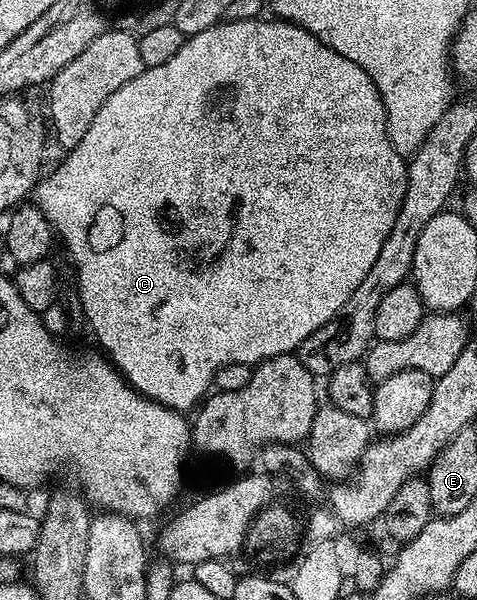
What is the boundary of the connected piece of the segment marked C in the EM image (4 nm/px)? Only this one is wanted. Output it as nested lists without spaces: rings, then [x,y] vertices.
[[[267,16],[250,18],[249,20],[233,20],[228,22],[220,20],[215,25],[205,28],[201,32],[190,35],[184,41],[181,52],[173,56],[165,64],[146,67],[135,77],[129,80],[93,116],[93,124],[89,124],[89,132],[85,132],[85,140],[77,144],[77,148],[66,151],[63,163],[52,172],[51,175],[40,177],[34,191],[33,198],[37,203],[39,211],[51,221],[51,229],[56,235],[63,237],[63,242],[67,245],[67,250],[71,253],[71,258],[75,261],[75,274],[79,277],[79,302],[83,305],[83,314],[87,317],[87,322],[91,325],[91,330],[95,333],[95,338],[99,341],[98,349],[102,351],[106,358],[118,368],[123,379],[131,385],[138,394],[144,394],[146,398],[152,398],[154,402],[160,402],[162,406],[169,407],[170,410],[180,412],[194,411],[208,397],[212,389],[212,382],[215,373],[225,365],[241,364],[254,367],[263,361],[264,358],[276,358],[282,354],[289,354],[298,351],[300,344],[305,341],[317,328],[324,326],[329,320],[336,318],[341,312],[341,308],[357,292],[357,284],[369,276],[369,268],[373,268],[373,260],[377,260],[381,253],[381,244],[385,244],[385,236],[389,236],[389,228],[393,228],[393,220],[397,220],[397,212],[401,212],[401,200],[405,196],[405,158],[391,147],[391,141],[387,135],[387,119],[382,113],[371,114],[371,98],[373,102],[373,87],[371,78],[353,60],[341,56],[341,52],[333,52],[317,36],[310,34],[304,26],[298,22],[284,22],[274,20],[270,22]]]

